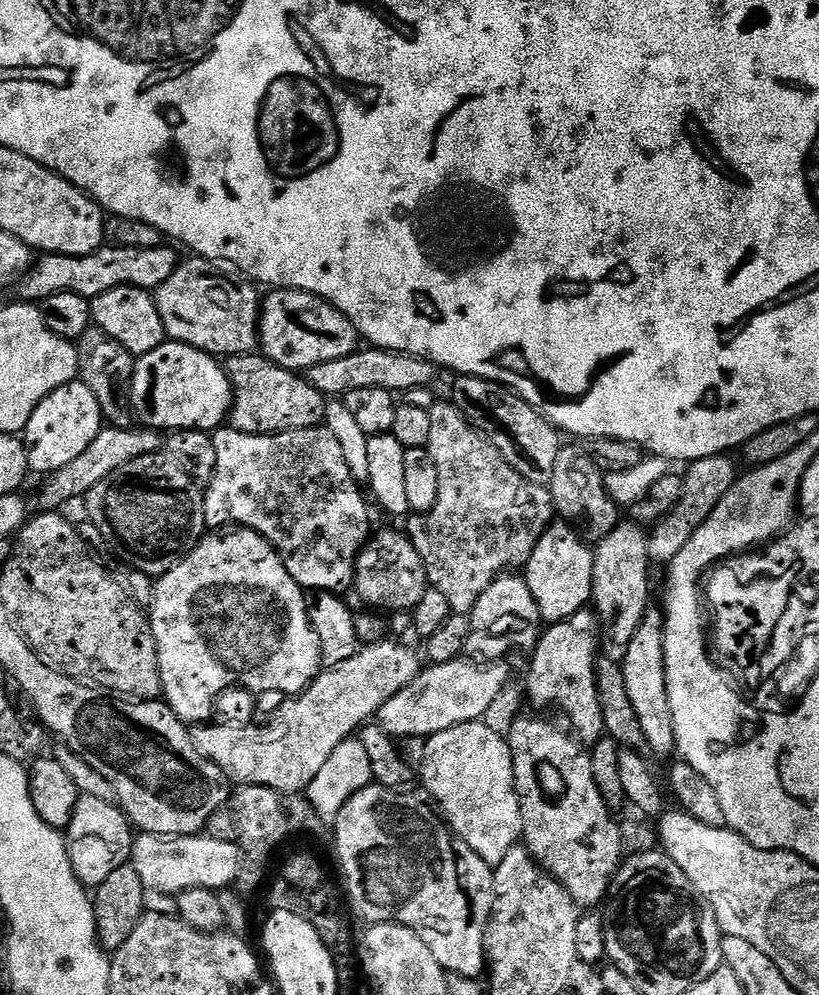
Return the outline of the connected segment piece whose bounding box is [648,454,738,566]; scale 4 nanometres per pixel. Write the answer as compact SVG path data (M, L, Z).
M721 454L694 460L687 465L688 472L683 473L683 498L678 502L678 506L674 506L674 510L670 510L670 514L666 514L666 518L653 524L648 532L648 558L653 565L671 565L672 560L682 554L686 542L694 538L694 530L698 530L698 526L702 526L702 522L706 522L706 518L714 514L714 506L718 506L718 502L722 502L722 498L730 494L738 479L736 464L732 458L731 455Z

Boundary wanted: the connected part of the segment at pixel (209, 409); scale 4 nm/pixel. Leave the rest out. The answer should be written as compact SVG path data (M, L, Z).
M168 340L135 361L132 369L132 410L135 419L146 428L197 428L200 432L211 434L229 419L232 411L232 383L225 365L217 357L211 356L209 352L199 352L189 344Z

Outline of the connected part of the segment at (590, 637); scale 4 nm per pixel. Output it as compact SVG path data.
M585 610L557 624L549 624L540 633L540 641L530 653L528 700L533 709L557 708L572 719L570 728L581 744L591 746L606 734L602 722L602 702L598 702L596 661L601 651L602 629L592 610Z

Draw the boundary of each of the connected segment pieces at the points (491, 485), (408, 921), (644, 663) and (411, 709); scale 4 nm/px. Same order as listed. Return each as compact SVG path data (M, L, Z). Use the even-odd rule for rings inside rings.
M437 402L428 412L430 438L427 449L430 458L434 458L434 466L438 466L438 502L434 502L429 512L407 517L406 535L414 550L418 550L418 558L422 558L430 587L446 597L453 614L467 616L478 598L482 598L486 586L509 570L520 570L527 564L538 538L542 538L548 525L553 523L552 493L545 485L522 478L522 474L502 458L500 451L456 409L455 404Z
M373 782L351 796L336 816L336 856L344 871L348 900L369 925L401 924L414 930L430 946L445 972L466 978L483 977L484 935L492 913L493 865L482 862L470 846L458 843L452 829L433 807L431 796L420 790L412 791L384 788Z
M649 607L642 626L630 638L623 649L622 667L626 678L626 691L638 713L642 734L646 734L648 752L656 756L673 755L676 752L674 738L674 714L670 714L670 694L666 694L666 662L664 661L664 614L659 607Z
M469 658L451 660L445 664L432 664L425 667L382 710L378 713L380 727L386 729L393 738L400 736L421 736L427 738L454 726L475 724L483 721L484 716L496 704L496 699L508 684L507 663L492 662L489 668L475 664Z

